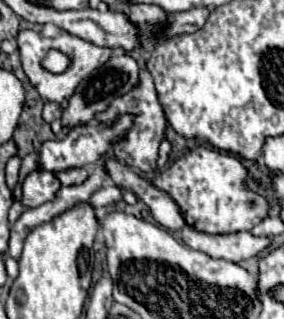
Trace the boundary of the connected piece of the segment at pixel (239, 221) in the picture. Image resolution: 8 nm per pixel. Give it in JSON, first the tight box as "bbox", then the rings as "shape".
{"bbox":[152,146,268,234],"shape":[[[196,146],[178,156],[152,184],[174,198],[188,226],[208,234],[228,234],[252,230],[252,226],[256,226],[268,212],[266,198],[262,198],[260,192],[248,190],[246,180],[246,168],[236,156]]]}

